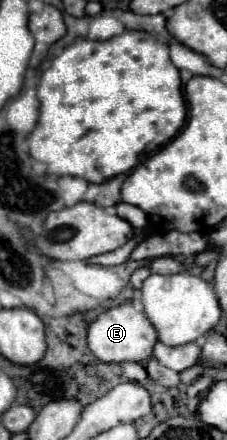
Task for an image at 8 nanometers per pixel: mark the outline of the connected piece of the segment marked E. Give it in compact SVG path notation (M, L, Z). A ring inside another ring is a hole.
M126 302L116 308L106 310L88 328L88 348L102 362L114 362L114 364L148 362L154 356L152 350L154 350L156 342L158 342L156 328L150 324L146 314L142 312L142 306L138 306L134 302Z

